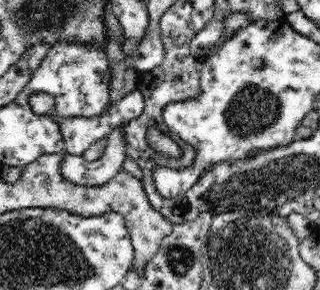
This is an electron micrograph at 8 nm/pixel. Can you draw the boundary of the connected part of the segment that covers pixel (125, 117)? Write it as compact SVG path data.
M137 89L129 92L110 108L92 118L74 116L59 118L59 129L65 142L65 153L85 156L97 140L107 136L122 123L126 124L141 116L144 95Z

